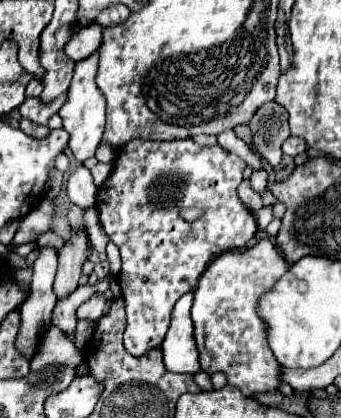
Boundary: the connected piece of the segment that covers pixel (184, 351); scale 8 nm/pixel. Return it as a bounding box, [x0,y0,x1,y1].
[162,293,198,373]

